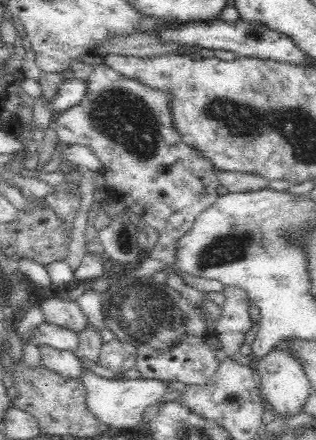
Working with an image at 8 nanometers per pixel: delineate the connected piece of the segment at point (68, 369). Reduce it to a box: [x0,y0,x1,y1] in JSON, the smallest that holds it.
[39,346,84,381]

